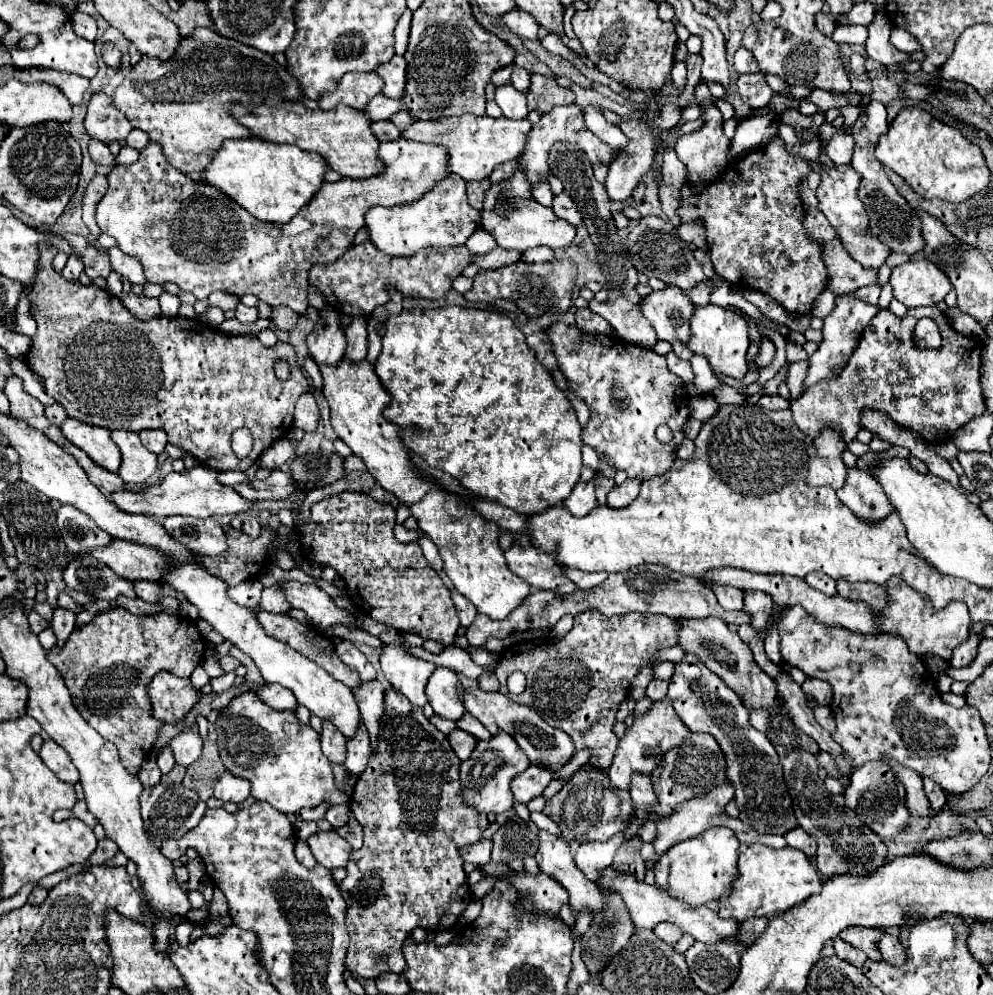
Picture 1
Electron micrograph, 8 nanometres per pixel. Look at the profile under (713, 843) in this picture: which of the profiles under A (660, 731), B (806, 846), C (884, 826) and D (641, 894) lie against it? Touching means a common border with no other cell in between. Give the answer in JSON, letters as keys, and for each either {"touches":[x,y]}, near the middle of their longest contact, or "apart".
{"A":"apart","B":"apart","C":"apart","D":{"touches":[677,899]}}

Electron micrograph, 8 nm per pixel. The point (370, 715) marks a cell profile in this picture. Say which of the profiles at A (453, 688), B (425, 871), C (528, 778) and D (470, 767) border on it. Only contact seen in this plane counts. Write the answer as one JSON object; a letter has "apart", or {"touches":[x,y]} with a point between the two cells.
{"A":"apart","B":{"touches":[382,714]},"C":"apart","D":"apart"}

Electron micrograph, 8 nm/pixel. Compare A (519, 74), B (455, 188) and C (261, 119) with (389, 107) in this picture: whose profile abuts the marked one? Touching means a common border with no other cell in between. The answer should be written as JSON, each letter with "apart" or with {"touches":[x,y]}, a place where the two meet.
{"A":"apart","B":"apart","C":{"touches":[367,116]}}

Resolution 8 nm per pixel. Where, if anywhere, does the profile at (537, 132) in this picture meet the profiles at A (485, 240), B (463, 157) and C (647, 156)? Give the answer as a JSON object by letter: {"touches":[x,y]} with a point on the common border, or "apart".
{"A":"apart","B":{"touches":[526,138]},"C":{"touches":[617,157]}}

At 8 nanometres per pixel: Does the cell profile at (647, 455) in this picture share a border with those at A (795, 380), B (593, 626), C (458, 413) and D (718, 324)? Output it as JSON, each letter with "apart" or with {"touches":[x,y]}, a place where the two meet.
{"A":"apart","B":"apart","C":{"touches":[581,436]},"D":"apart"}

